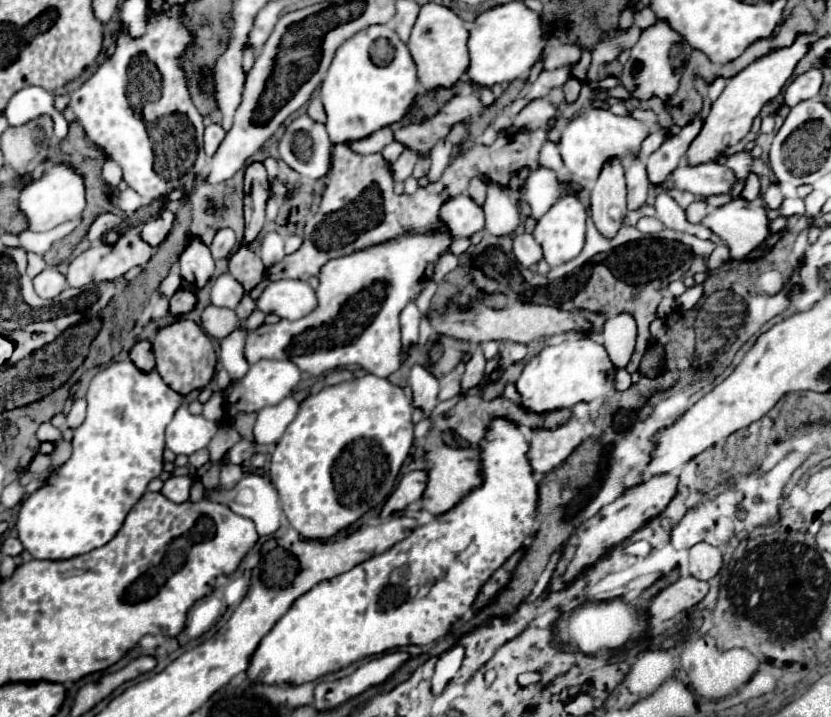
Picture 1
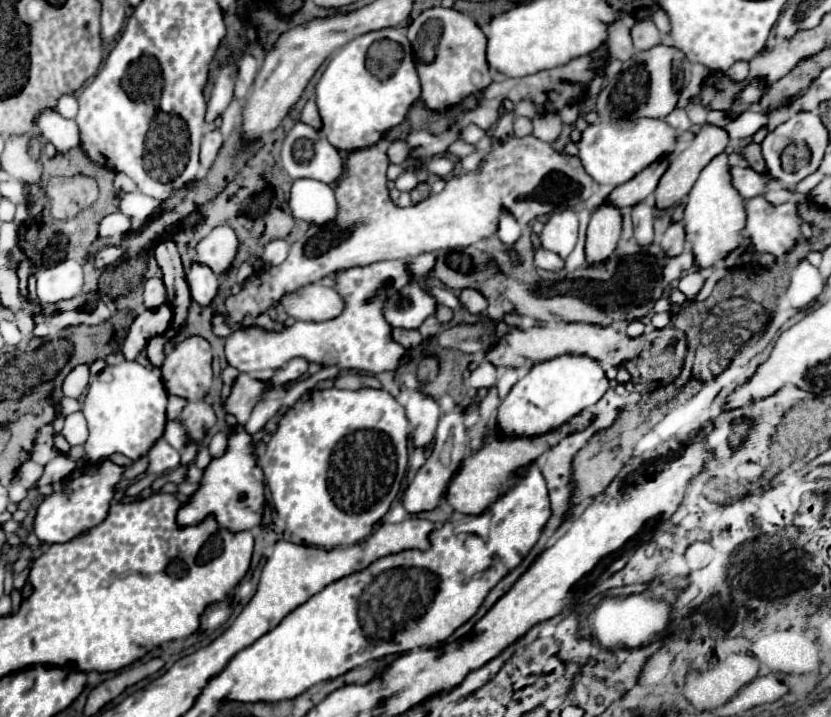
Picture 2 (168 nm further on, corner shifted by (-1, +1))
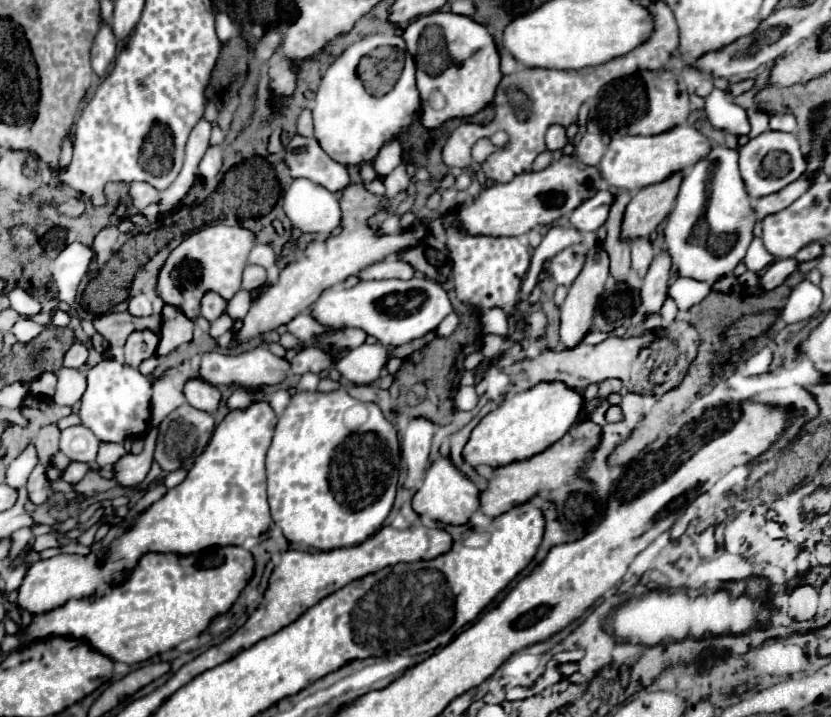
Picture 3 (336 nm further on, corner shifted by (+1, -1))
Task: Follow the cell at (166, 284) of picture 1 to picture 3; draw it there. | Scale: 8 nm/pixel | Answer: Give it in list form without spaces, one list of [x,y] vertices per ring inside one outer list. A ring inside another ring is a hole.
[[[136,295],[128,301],[128,313],[134,317],[146,317],[152,315],[152,303],[146,295]]]

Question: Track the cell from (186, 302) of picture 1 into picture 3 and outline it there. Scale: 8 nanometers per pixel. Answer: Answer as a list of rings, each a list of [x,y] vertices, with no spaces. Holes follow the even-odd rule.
[[[134,331],[124,347],[126,363],[130,367],[138,367],[144,359],[154,355],[154,349],[158,347],[158,335],[152,331]]]

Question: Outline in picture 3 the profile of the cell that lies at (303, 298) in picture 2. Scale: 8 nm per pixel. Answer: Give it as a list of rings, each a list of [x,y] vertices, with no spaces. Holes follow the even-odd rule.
[[[412,277],[408,281],[360,281],[350,289],[330,287],[312,305],[312,317],[318,323],[332,329],[362,329],[384,347],[398,347],[424,337],[434,331],[448,313],[452,313],[452,305],[446,291],[438,281],[430,281],[428,277]]]

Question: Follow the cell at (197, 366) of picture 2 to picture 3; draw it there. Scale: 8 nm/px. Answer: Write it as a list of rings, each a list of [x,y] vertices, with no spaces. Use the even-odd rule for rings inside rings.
[[[190,379],[186,381],[184,385],[184,395],[186,395],[186,401],[196,407],[196,409],[202,409],[206,413],[214,413],[218,409],[218,403],[222,399],[218,387],[212,387],[200,379]]]

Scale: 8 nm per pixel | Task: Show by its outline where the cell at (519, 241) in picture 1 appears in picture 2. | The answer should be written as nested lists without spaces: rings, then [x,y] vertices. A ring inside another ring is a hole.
[[[536,247],[534,249],[534,265],[540,269],[548,269],[548,271],[558,271],[564,267],[564,259],[558,257],[556,253],[544,249],[544,247]]]

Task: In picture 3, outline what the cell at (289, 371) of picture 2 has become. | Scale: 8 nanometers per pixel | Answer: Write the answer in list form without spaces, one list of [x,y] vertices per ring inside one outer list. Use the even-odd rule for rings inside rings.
[[[310,345],[302,349],[294,359],[292,359],[292,373],[294,375],[304,375],[304,373],[320,373],[328,371],[332,367],[332,357],[326,357],[318,345]]]

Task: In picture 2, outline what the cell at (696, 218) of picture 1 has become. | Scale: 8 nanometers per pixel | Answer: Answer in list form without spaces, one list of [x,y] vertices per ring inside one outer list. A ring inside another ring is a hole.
[[[672,223],[664,237],[660,239],[660,245],[664,247],[666,255],[680,255],[684,245],[686,245],[686,235],[684,235],[684,223]]]

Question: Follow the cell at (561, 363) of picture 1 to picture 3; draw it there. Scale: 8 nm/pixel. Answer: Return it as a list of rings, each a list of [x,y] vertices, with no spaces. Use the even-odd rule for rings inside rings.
[[[538,383],[528,391],[508,395],[496,411],[488,413],[474,427],[468,443],[462,449],[462,457],[474,467],[488,465],[492,469],[498,465],[510,465],[510,461],[524,461],[526,457],[534,457],[534,453],[542,453],[542,449],[548,449],[554,445],[554,441],[560,441],[572,423],[580,419],[580,413],[580,393],[568,389],[564,383]]]

